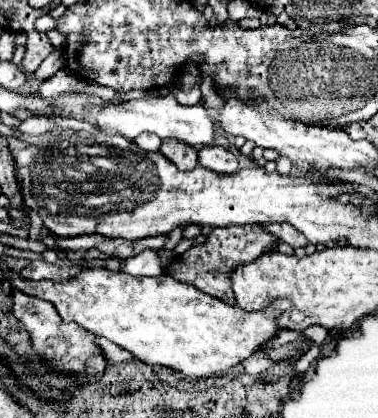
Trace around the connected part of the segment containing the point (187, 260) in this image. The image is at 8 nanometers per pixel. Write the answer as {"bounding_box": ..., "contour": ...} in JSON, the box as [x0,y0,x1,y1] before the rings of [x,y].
{"bounding_box":[166,225,278,305],"contour":[[[262,225],[214,229],[206,237],[204,243],[192,245],[186,253],[182,253],[180,257],[174,257],[168,263],[166,273],[172,275],[174,279],[182,281],[182,283],[190,283],[190,285],[198,287],[200,291],[234,305],[234,293],[232,293],[232,287],[230,287],[230,271],[234,271],[234,267],[252,263],[254,259],[258,259],[258,255],[264,255],[266,251],[272,251],[276,241],[278,241],[278,237],[264,231]]]}

